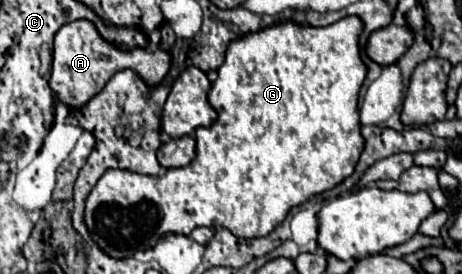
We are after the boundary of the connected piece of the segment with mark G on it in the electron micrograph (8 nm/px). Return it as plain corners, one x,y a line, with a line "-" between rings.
345,16
343,20
323,26
323,28
303,26
293,20
287,20
281,24
267,26
259,32
249,32
249,34
233,40
227,48
225,62
217,70
219,76
209,90
209,102
217,110
217,120
207,128
195,130
195,138
197,138
195,160
189,166
169,168
163,176
145,176
145,174
137,174
131,170
107,170
101,176
101,180
95,184
95,188
91,190
91,194
87,198
87,206
85,206
85,224
87,224
93,240
99,244
99,248
103,248
109,256
123,258
139,248
155,246
155,240
159,240
159,236
163,236
167,232
187,236
187,234
191,234
193,228
199,228
199,226
209,226
209,228
225,226
239,238
267,236
267,232
271,232
271,228
275,228
275,224
279,224
279,220
285,220
287,212
293,206
299,206
303,200
309,200
315,194
335,188
343,178
351,176
355,170
355,164
363,152
363,146
365,146
365,140
363,140
361,128
359,128
359,90
361,90
361,84
367,74
367,66
363,64
361,50
359,50
361,32
363,32
363,22
359,20
359,16

